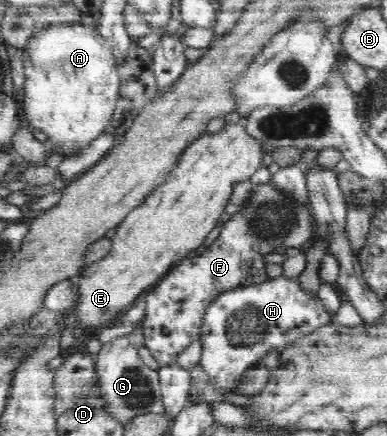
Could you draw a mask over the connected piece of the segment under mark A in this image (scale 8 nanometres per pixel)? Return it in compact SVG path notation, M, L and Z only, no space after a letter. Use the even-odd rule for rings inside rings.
M65 23L35 32L23 51L25 96L20 105L20 115L26 125L39 128L48 136L46 143L49 150L76 155L103 134L120 98L118 64L111 49L99 34L78 23Z

